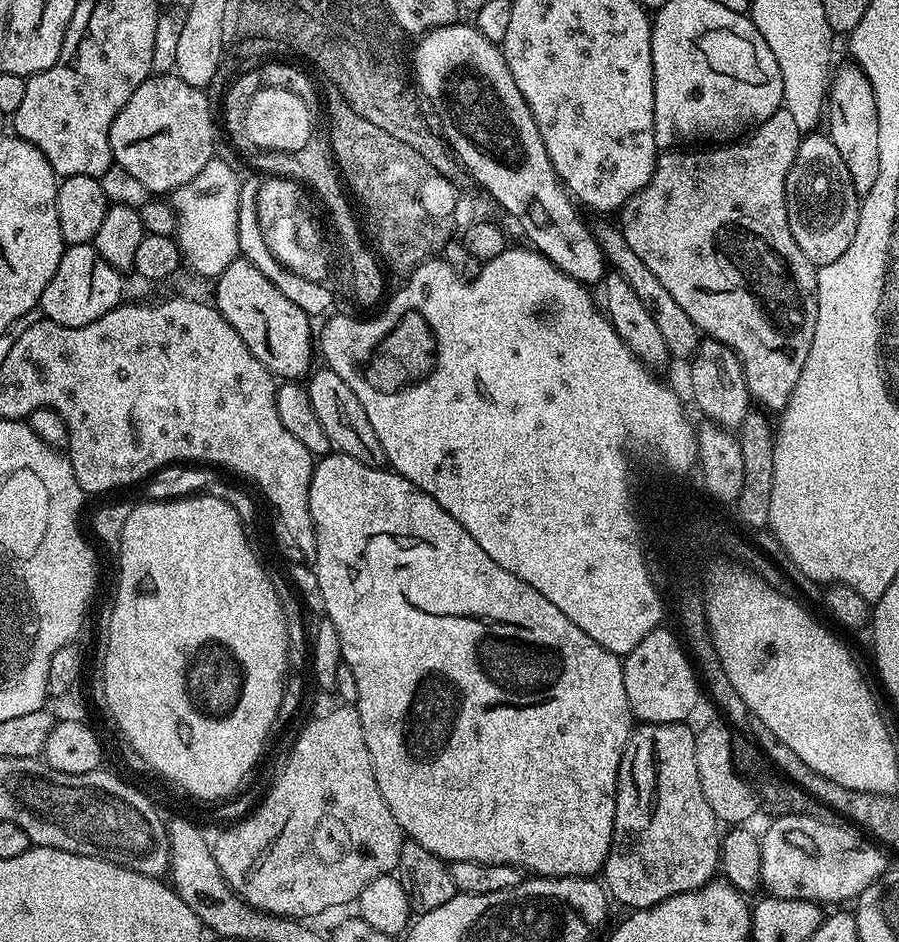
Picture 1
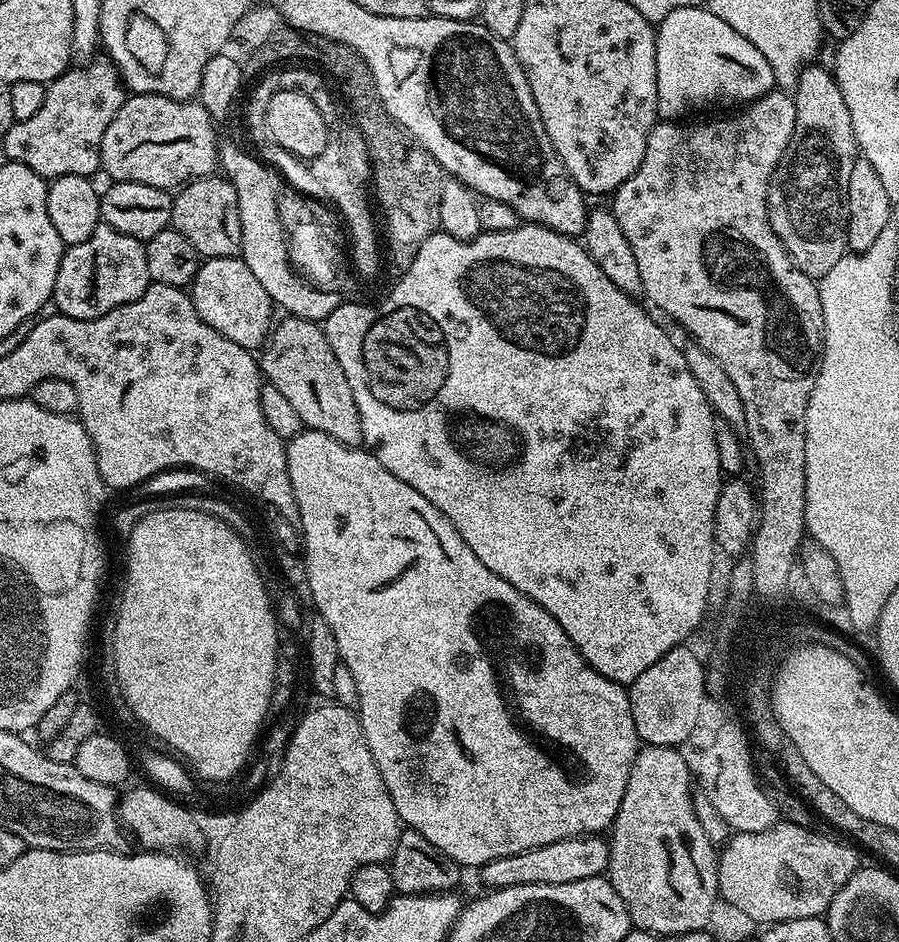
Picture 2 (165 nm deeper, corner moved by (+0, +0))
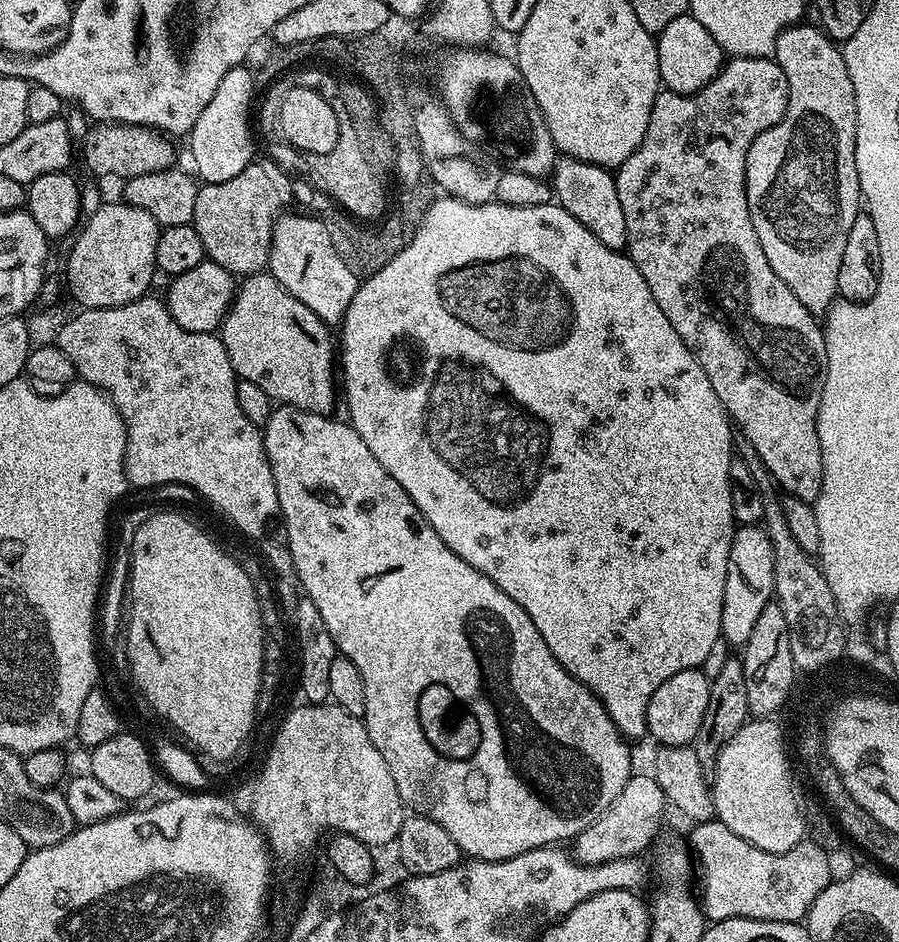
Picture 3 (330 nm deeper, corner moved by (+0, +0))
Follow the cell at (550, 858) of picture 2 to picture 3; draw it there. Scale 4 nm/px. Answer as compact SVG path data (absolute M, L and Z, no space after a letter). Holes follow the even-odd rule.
M632 775L626 786L622 786L622 794L618 794L618 798L614 798L614 802L610 802L610 806L602 810L600 817L571 841L571 855L579 864L601 864L640 854L648 843L653 843L652 838L660 826L664 808L666 809L666 801L662 786L658 786L655 776Z

